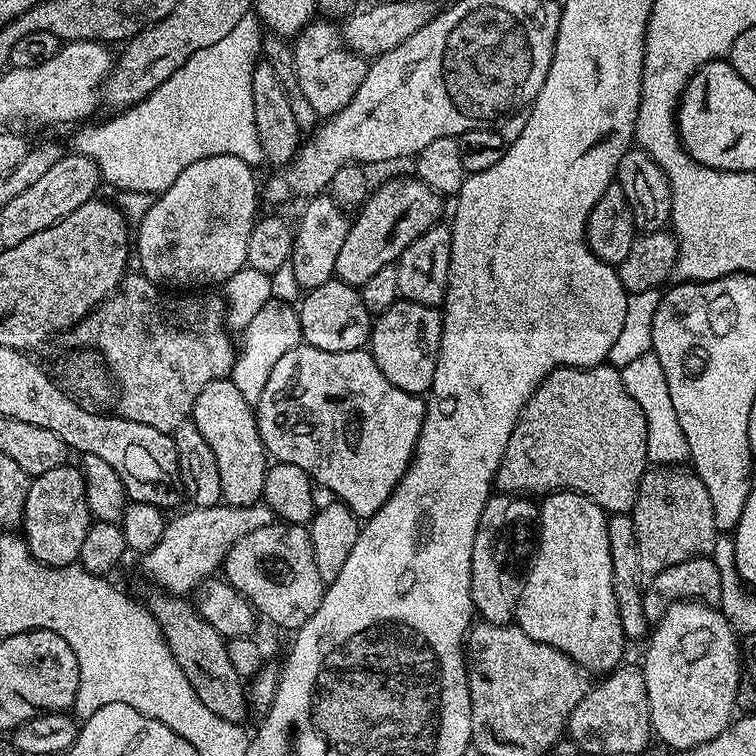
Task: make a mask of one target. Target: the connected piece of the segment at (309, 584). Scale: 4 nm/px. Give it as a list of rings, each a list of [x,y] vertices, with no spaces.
[[[277,522],[262,526],[262,530],[250,530],[246,538],[238,538],[234,546],[224,556],[222,576],[235,592],[241,592],[261,617],[273,620],[280,628],[295,630],[311,618],[318,610],[324,597],[326,585],[318,574],[318,565],[314,563],[314,546],[310,542],[308,528],[303,524]]]

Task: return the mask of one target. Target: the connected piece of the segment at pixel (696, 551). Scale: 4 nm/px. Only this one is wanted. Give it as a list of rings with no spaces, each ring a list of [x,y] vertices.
[[[656,466],[645,471],[642,482],[638,486],[638,498],[634,502],[630,515],[634,522],[634,534],[638,538],[638,566],[641,577],[657,576],[662,574],[662,570],[670,566],[678,566],[678,562],[686,562],[695,556],[712,555],[718,535],[714,522],[714,506],[710,506],[710,494],[702,478],[698,478],[695,471],[687,467]]]

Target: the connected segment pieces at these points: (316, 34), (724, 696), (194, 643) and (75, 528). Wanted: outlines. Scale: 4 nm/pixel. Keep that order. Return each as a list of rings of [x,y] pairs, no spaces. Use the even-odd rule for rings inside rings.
[[[323,18],[313,19],[311,24],[307,24],[294,44],[296,54],[296,77],[298,86],[302,94],[310,101],[310,106],[322,118],[331,118],[335,112],[340,112],[358,94],[358,86],[362,86],[362,78],[366,78],[368,73],[369,61],[358,52],[353,52],[351,48],[341,43],[342,32],[335,23],[329,22]]]
[[[681,600],[680,603],[670,606],[662,619],[655,621],[647,637],[647,644],[642,667],[655,739],[661,740],[668,748],[677,748],[677,753],[682,754],[718,738],[718,734],[729,731],[736,710],[742,665],[735,629],[719,607],[701,604],[695,600]]]
[[[156,594],[146,607],[158,622],[164,639],[168,642],[170,654],[174,654],[174,662],[182,666],[182,674],[186,674],[186,682],[194,686],[194,694],[202,701],[202,706],[214,710],[222,718],[240,724],[250,713],[250,701],[246,691],[245,681],[230,666],[228,641],[206,618],[202,618],[191,599],[171,594]]]
[[[66,462],[46,474],[35,477],[28,485],[24,518],[22,521],[22,540],[32,559],[49,568],[61,568],[77,563],[82,550],[82,538],[90,523],[88,503],[84,497],[84,475],[79,467]]]

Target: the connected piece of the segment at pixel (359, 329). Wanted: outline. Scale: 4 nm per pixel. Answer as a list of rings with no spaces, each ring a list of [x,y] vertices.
[[[338,279],[327,280],[322,286],[309,289],[298,306],[300,335],[303,343],[330,353],[346,353],[364,348],[371,341],[373,315],[366,310],[359,291]]]

